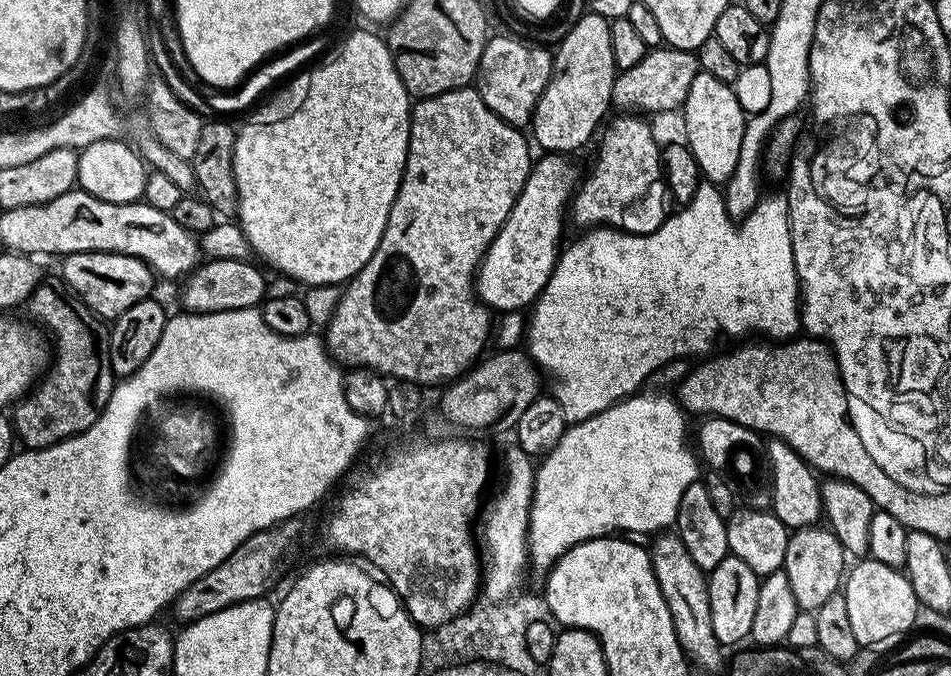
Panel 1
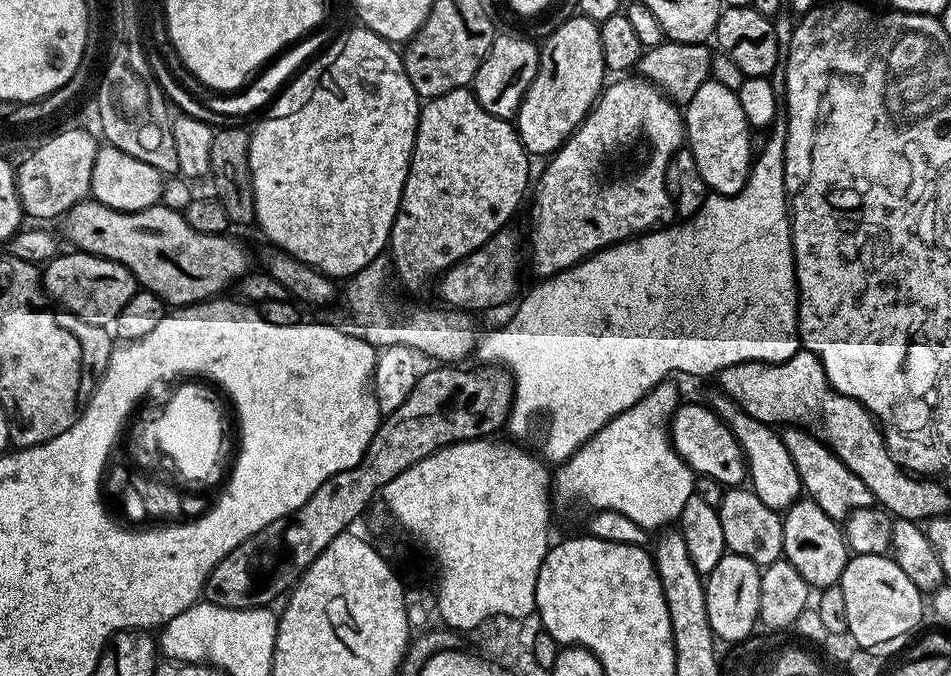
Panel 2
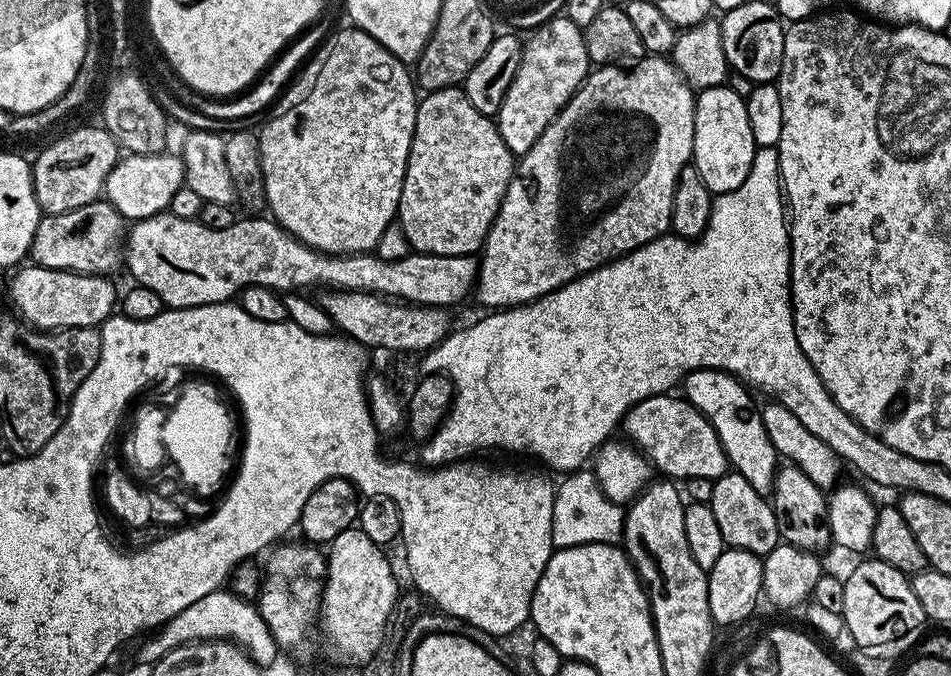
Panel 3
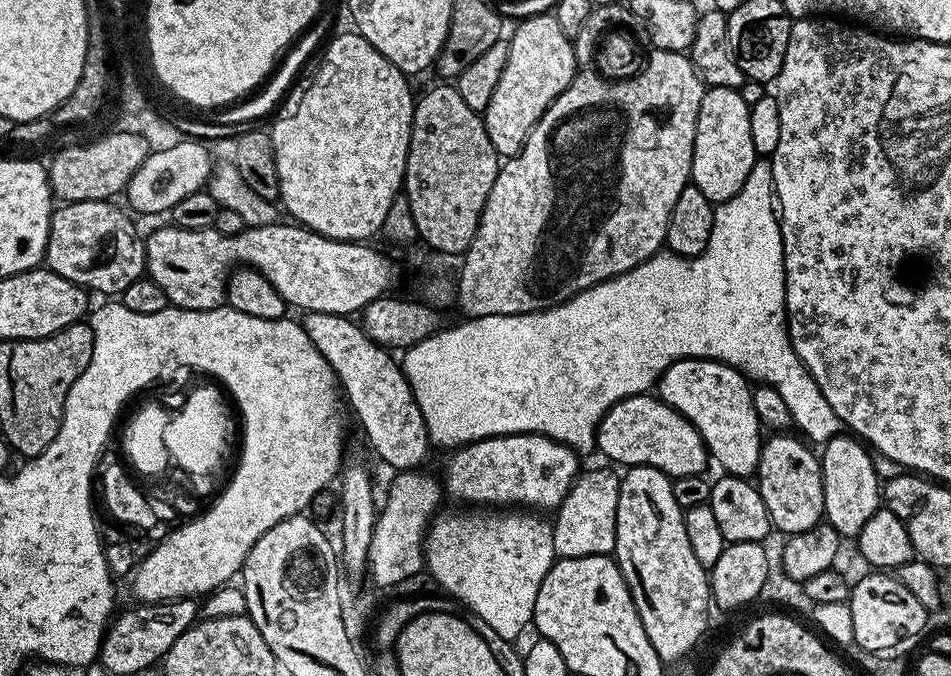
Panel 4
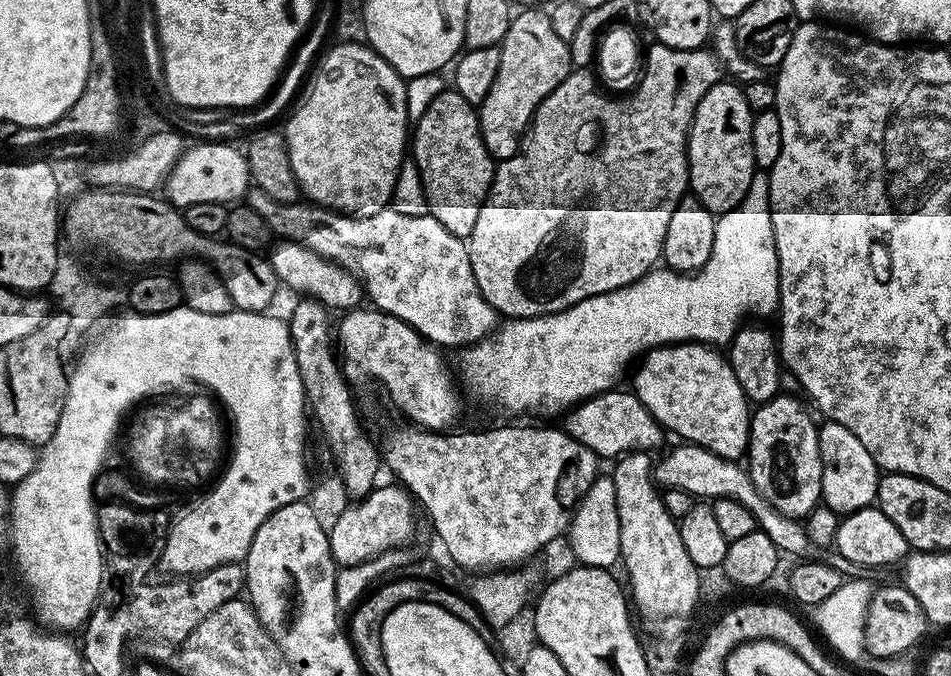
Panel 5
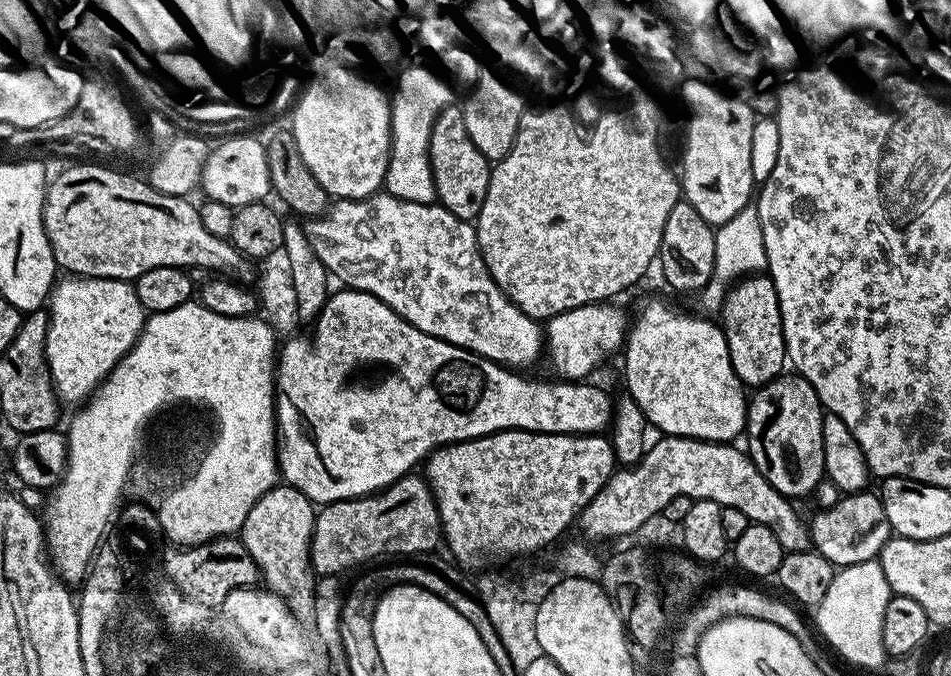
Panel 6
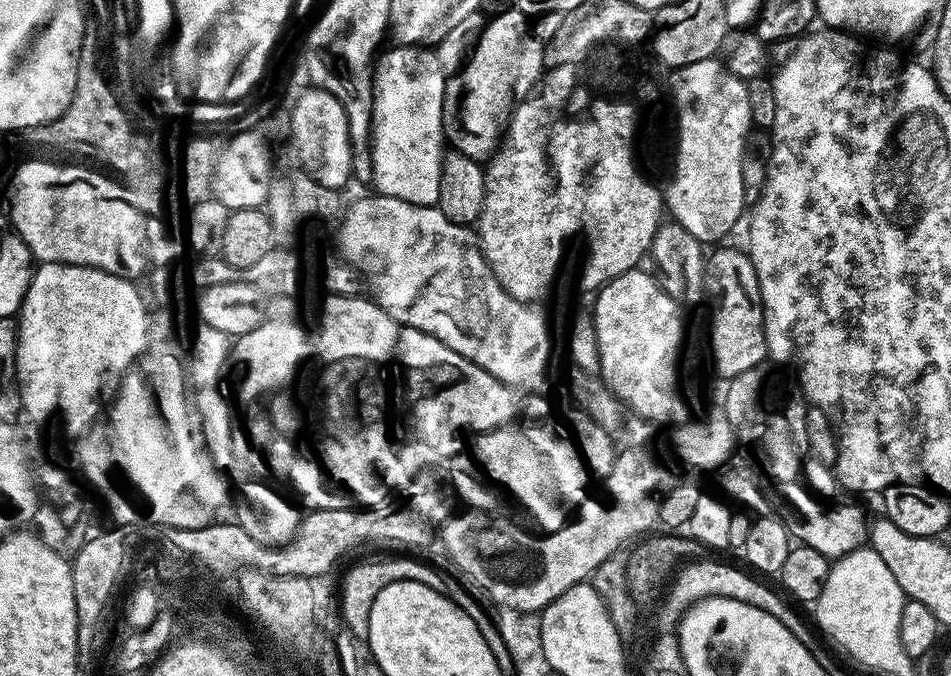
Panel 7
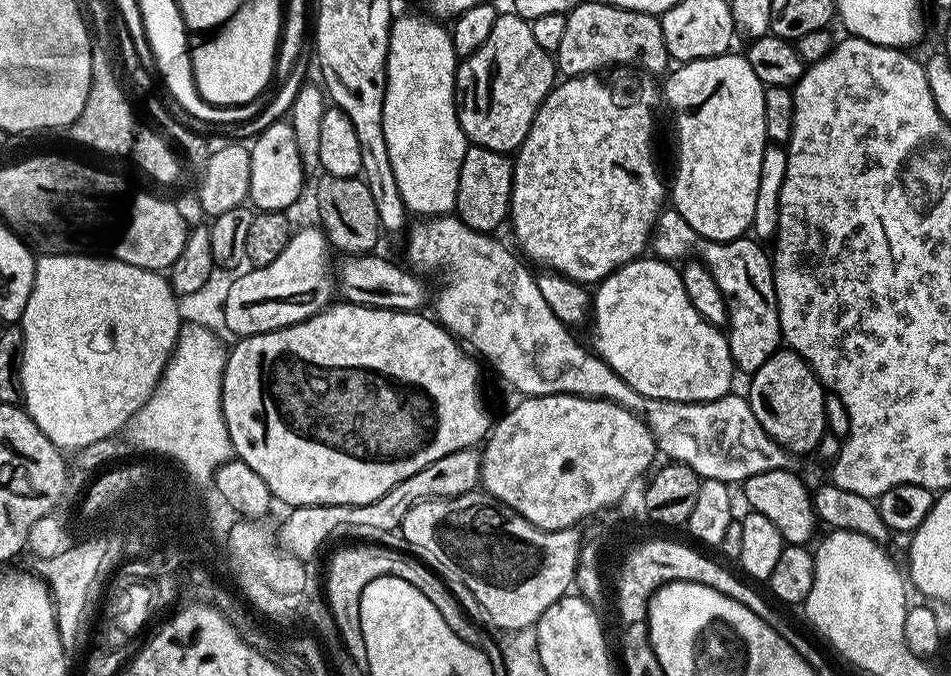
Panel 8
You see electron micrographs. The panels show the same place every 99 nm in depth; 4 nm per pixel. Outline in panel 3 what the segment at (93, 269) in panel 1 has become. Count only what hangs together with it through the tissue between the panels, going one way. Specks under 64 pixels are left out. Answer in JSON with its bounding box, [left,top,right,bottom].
[11,267,118,330]

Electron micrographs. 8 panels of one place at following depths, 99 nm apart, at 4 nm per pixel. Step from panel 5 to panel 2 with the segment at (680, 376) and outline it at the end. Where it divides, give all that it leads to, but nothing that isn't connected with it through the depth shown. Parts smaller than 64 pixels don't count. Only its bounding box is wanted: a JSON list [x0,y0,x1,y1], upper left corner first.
[710,394,802,513]

